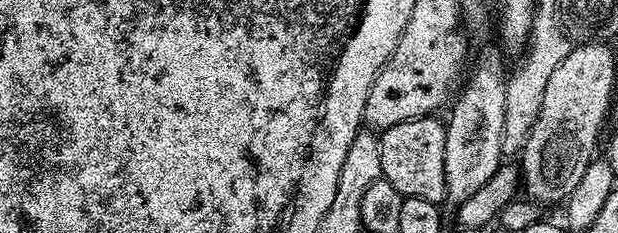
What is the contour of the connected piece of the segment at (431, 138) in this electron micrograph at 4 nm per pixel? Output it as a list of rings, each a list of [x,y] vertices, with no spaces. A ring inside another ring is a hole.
[[[436,115],[420,116],[407,122],[399,122],[399,126],[391,126],[380,133],[381,141],[381,174],[383,179],[391,182],[400,196],[423,198],[427,202],[440,205],[446,199],[444,180],[444,142],[446,125],[437,121]]]

